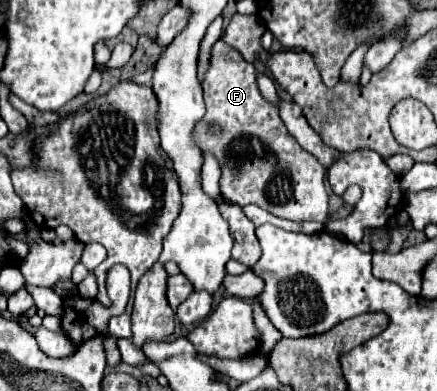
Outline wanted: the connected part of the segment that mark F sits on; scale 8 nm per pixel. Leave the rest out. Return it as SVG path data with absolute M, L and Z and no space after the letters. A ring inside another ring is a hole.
M218 40L210 50L208 70L202 80L204 88L204 102L206 102L206 116L198 126L194 126L194 144L202 150L202 154L210 152L220 162L222 178L220 178L220 194L238 206L256 204L264 210L268 210L274 216L294 220L294 222L326 222L328 216L328 194L324 186L324 172L326 168L318 162L316 156L306 152L286 130L284 122L278 116L278 108L266 98L262 98L258 84L256 84L256 68L254 64L246 62L232 46ZM210 122L216 122L224 128L224 138L210 138L206 132L206 126Z

